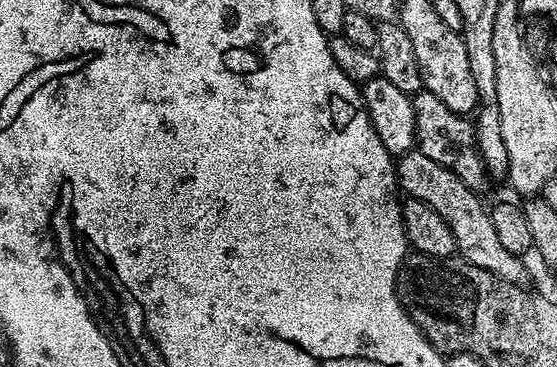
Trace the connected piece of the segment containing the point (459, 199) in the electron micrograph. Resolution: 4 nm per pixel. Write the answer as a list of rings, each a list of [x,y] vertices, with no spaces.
[[[413,148],[408,153],[399,155],[396,180],[399,189],[407,197],[422,200],[422,204],[430,204],[430,208],[434,208],[434,212],[438,212],[438,216],[442,216],[442,220],[450,224],[459,257],[465,262],[486,268],[486,272],[494,272],[494,276],[507,282],[520,284],[525,281],[524,266],[520,263],[523,261],[517,255],[506,252],[505,246],[499,242],[489,207],[484,207],[480,203],[481,195],[466,188],[466,184],[462,184],[462,180],[458,180],[458,176],[450,172],[450,168],[442,168],[442,164],[430,160],[430,156],[422,156],[420,150]]]

